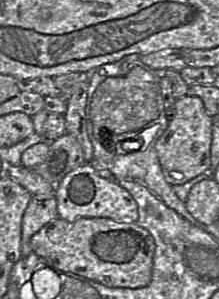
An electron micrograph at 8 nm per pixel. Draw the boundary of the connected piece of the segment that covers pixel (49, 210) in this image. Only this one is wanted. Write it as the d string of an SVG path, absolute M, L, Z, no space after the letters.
M32 196L22 219L22 256L34 253L30 246L31 237L44 225L57 218L59 217L54 196Z

